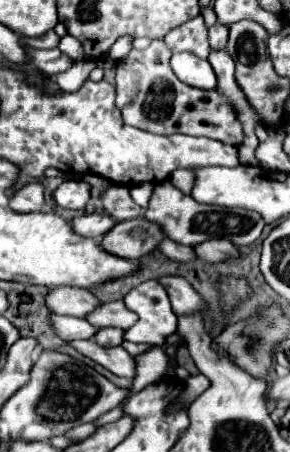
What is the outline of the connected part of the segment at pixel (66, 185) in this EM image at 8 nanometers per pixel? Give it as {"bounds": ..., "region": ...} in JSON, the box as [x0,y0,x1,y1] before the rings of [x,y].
{"bounds":[53,180,89,210],"region":[[[67,180],[57,190],[53,190],[53,200],[59,208],[71,208],[71,210],[83,210],[89,202],[89,184],[81,180]]]}

